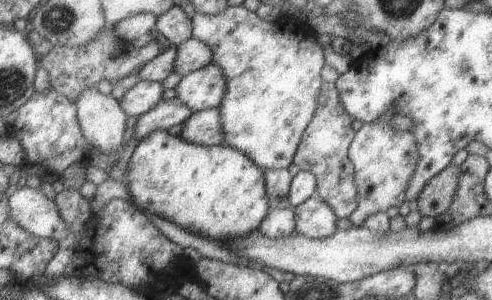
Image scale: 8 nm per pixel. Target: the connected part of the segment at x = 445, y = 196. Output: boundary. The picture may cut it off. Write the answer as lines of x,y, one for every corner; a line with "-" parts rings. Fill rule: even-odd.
450,163
428,181
418,196
418,207
424,217
438,217
450,207
458,189
460,167

